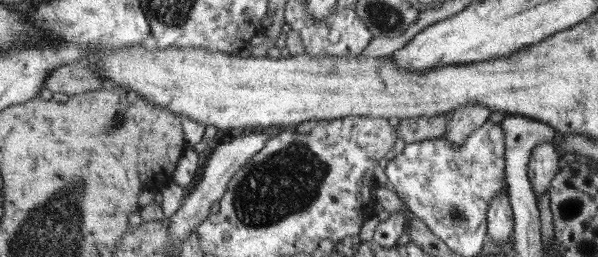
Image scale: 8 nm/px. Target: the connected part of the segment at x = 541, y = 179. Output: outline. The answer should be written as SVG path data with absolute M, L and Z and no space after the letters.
M539 143L533 153L531 153L529 172L531 185L534 190L542 195L550 190L551 181L554 180L559 170L560 156L555 151L552 143Z

